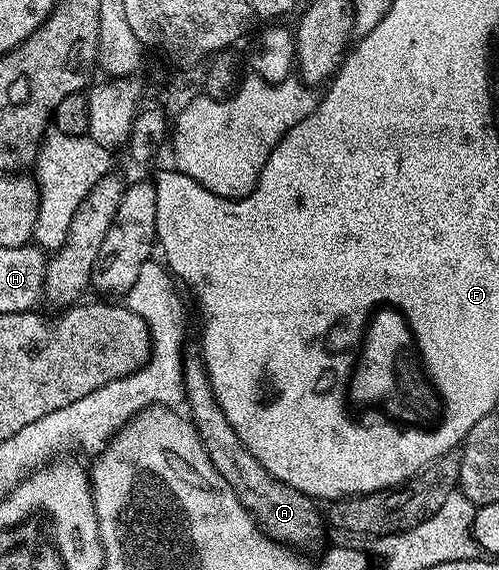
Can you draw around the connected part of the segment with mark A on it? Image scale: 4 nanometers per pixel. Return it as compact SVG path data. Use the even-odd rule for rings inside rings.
M184 357L183 392L185 406L191 409L189 421L194 426L209 460L213 460L213 468L221 472L225 484L233 488L237 500L241 500L243 507L275 541L292 548L303 548L299 546L309 545L322 532L323 526L325 527L324 515L315 507L318 506L316 499L310 498L304 491L277 480L277 476L273 476L269 468L265 468L263 462L257 460L253 452L249 452L241 436L237 436L233 424L229 424L225 412L221 412L221 404L217 404L202 357Z

